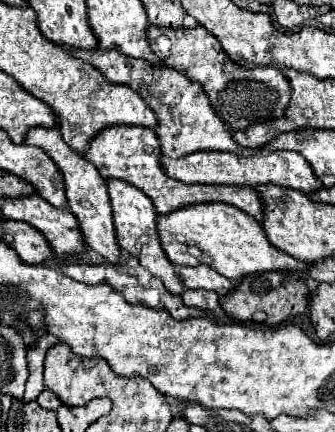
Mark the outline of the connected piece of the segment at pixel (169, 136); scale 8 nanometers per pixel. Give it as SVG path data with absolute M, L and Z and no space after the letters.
M68 49L74 57L92 63L98 71L102 71L106 75L108 81L114 83L122 83L132 87L146 103L148 107L154 111L158 123L154 127L154 133L160 141L160 151L162 155L168 155L172 159L190 155L194 151L206 151L206 149L214 149L214 151L230 151L230 153L238 153L238 155L258 155L260 149L242 149L238 147L238 143L232 139L232 131L228 129L228 125L216 117L216 113L210 107L210 101L206 97L206 93L202 91L202 87L186 77L182 77L182 73L176 73L170 67L156 67L150 65L148 61L142 59L130 59L130 57L122 57L122 53L114 51L114 49Z

